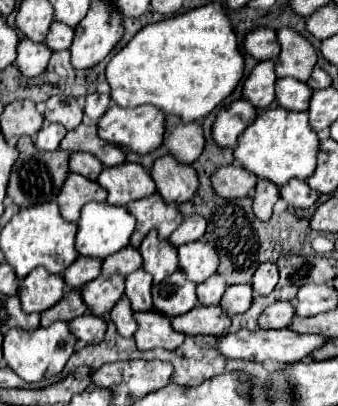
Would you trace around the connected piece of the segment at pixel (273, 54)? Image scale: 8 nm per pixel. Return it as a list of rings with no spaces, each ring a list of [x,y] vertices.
[[[254,28],[244,38],[244,48],[256,60],[278,58],[280,44],[278,44],[278,38],[276,38],[276,30],[272,30],[272,28]]]

